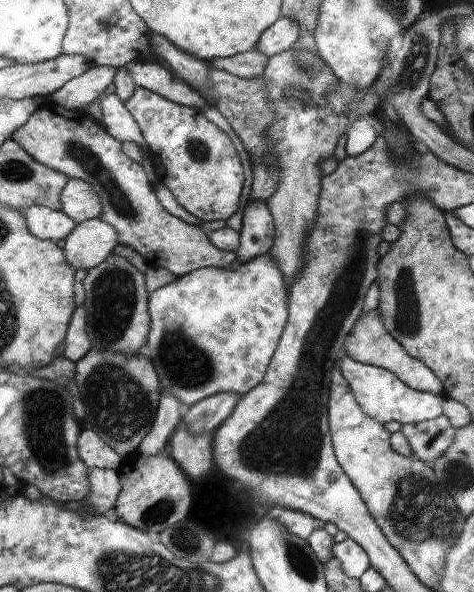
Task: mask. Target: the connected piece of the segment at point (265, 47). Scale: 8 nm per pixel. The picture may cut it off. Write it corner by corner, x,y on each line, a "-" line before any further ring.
281,16
277,22
259,38
256,49
268,58
294,47
299,37
299,26
295,20

